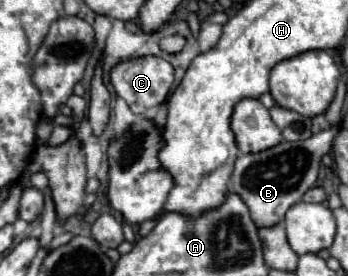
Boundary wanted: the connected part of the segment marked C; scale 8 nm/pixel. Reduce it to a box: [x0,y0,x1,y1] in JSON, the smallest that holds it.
[109,57,173,115]

